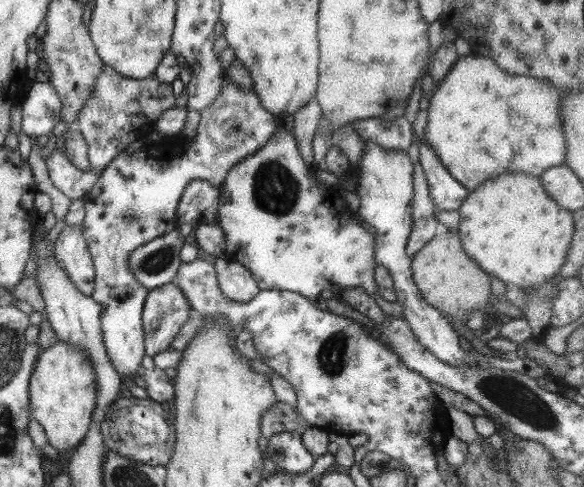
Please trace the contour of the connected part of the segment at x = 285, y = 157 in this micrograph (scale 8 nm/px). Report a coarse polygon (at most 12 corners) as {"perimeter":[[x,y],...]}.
{"perimeter":[[282,124],[218,189],[222,256],[320,302],[374,282],[374,241]]}

